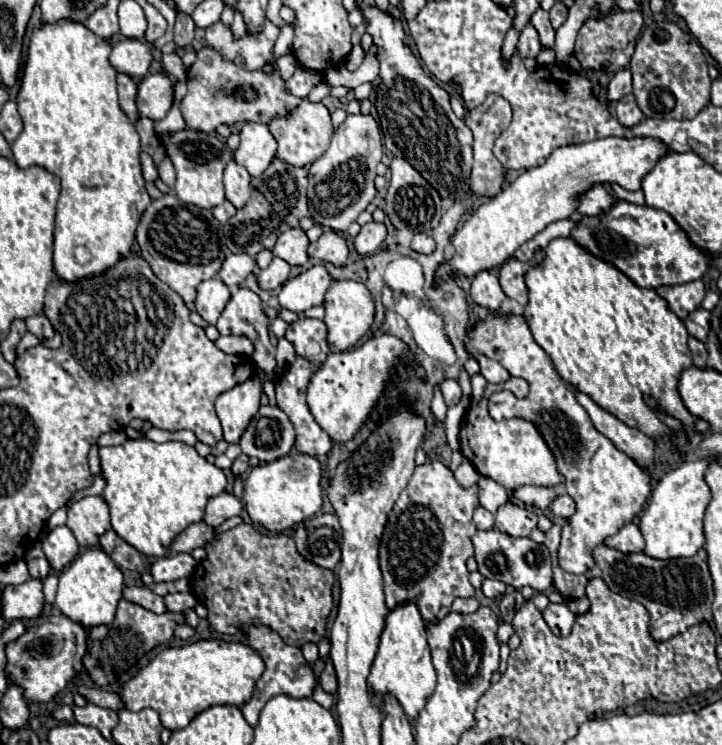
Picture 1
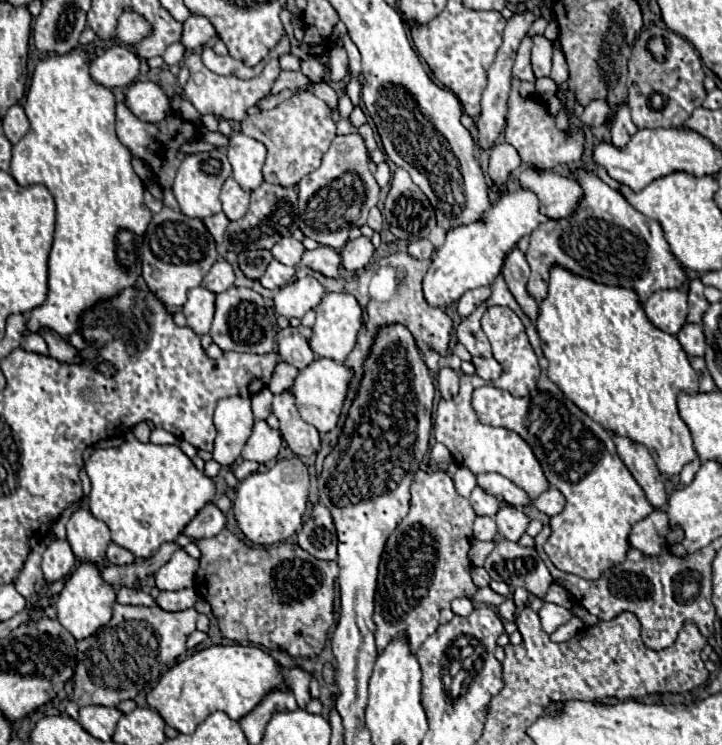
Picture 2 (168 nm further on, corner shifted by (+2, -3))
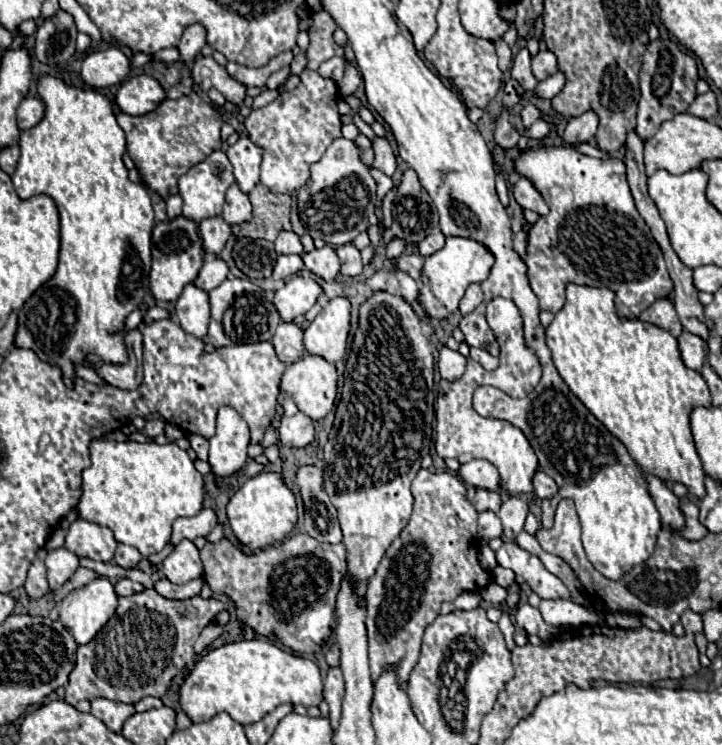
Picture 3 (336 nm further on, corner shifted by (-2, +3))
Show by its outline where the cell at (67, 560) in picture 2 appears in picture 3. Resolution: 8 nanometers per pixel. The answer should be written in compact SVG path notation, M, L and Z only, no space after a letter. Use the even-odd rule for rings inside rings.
M57 548L47 554L45 566L47 566L49 588L59 590L59 586L63 586L63 582L67 582L71 574L75 574L75 570L79 568L79 558L65 548Z

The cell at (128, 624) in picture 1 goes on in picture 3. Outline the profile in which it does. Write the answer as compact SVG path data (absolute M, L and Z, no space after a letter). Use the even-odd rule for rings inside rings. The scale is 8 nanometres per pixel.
M145 588L139 594L131 594L127 598L119 598L117 612L113 620L109 620L101 632L85 646L77 648L77 660L75 668L69 674L69 686L65 688L67 696L75 700L95 700L95 698L109 698L125 704L135 704L145 696L163 696L171 680L181 674L193 660L193 644L199 638L201 630L209 624L215 622L217 614L225 610L227 604L217 600L217 598L187 598L187 600L169 600L157 594L153 588Z

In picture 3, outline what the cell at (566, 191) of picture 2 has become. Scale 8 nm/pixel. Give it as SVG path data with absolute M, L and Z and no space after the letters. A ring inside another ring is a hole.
M519 178L513 184L513 198L517 200L517 204L523 210L533 210L533 212L537 212L541 216L547 216L549 214L549 208L545 204L543 196L535 190L535 186L527 178Z

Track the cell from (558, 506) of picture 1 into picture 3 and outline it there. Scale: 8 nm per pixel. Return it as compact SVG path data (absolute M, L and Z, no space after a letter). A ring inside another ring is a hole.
M537 470L533 476L533 490L539 498L553 498L557 494L557 484L543 470Z

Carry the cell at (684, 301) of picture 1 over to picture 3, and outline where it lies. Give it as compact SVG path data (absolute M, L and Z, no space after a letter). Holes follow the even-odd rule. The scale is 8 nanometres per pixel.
M667 298L657 300L651 308L647 308L647 310L639 316L639 320L651 322L653 326L659 326L659 328L671 332L675 338L683 332L683 326L681 326L681 322L679 322L679 318L677 318L677 314L675 314L675 306L673 306L673 302L669 302Z

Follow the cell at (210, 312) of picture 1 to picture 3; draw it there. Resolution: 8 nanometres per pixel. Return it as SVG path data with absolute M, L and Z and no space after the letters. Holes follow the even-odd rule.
M187 284L175 302L175 316L179 326L197 338L207 334L209 324L209 296L195 284Z

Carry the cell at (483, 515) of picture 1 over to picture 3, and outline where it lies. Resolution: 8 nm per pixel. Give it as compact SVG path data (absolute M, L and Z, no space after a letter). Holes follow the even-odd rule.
M481 512L478 514L478 538L483 542L489 542L493 538L499 538L503 534L501 522L495 512Z

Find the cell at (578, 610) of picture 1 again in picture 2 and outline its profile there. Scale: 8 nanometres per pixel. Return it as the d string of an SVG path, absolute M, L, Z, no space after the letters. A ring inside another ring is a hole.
M573 614L567 624L563 624L557 632L551 634L551 640L553 640L553 642L565 642L565 640L569 640L571 636L575 636L583 626L585 626L585 622L583 622L579 616Z

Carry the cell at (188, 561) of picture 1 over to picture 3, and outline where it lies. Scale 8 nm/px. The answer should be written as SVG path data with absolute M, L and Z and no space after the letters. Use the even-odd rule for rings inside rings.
M183 540L175 546L175 550L163 562L163 574L173 584L185 584L189 580L203 576L203 564L199 558L199 550L191 540Z

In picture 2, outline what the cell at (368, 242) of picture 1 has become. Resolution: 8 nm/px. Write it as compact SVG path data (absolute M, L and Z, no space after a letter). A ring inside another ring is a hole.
M359 236L355 240L349 240L341 250L343 266L349 272L357 272L369 264L373 254L375 254L375 246L371 244L371 240L367 236Z

